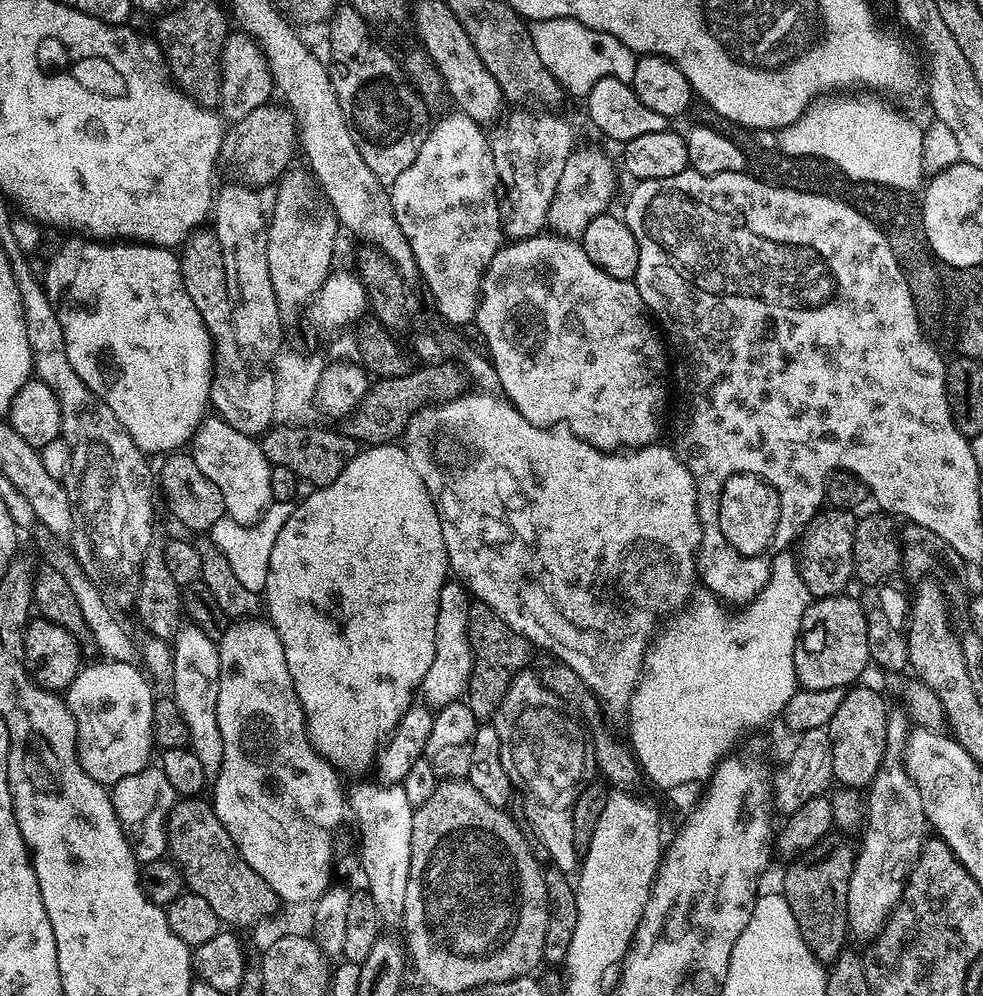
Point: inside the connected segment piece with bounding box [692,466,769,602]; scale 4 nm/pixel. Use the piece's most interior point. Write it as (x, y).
(727, 579)

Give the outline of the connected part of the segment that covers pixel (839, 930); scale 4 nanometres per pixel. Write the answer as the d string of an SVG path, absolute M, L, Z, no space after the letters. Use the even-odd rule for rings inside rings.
M829 834L817 842L813 848L795 857L784 872L782 895L798 922L798 930L810 946L810 954L825 966L831 966L838 954L843 952L848 931L848 883L854 863L854 848L847 844L840 834Z

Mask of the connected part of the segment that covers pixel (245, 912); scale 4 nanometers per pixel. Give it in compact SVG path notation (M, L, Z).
M180 798L166 814L168 852L184 875L187 891L198 894L210 902L221 925L233 929L251 929L261 917L276 911L280 900L270 886L254 874L252 867L242 858L234 838L226 834L226 826L218 822L218 814L204 798Z

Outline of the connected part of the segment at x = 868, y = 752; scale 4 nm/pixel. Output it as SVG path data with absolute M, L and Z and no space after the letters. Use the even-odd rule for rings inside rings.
M852 686L840 697L840 704L834 710L834 718L830 718L827 726L828 740L832 744L832 774L837 781L856 786L871 785L876 771L884 762L886 749L888 748L888 718L890 709L884 705L884 700L872 688L860 688Z

